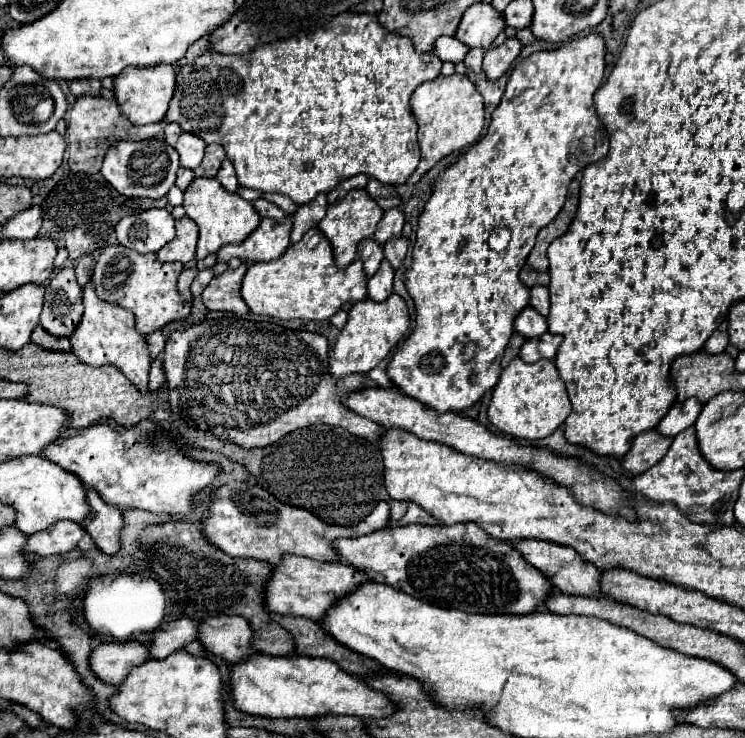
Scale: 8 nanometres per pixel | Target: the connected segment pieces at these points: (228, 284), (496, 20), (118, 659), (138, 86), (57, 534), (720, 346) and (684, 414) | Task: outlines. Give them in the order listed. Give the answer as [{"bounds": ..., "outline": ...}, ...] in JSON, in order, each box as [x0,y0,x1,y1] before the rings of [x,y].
[{"bounds":[202,262,248,314],"outline":[[[244,262],[238,270],[226,270],[222,276],[212,278],[212,282],[202,292],[202,302],[208,310],[224,310],[236,314],[248,314],[246,302],[240,298],[240,282],[248,264]]]},{"bounds":[454,2,504,50],"outline":[[[478,2],[464,12],[462,22],[454,36],[468,48],[488,50],[502,28],[504,28],[502,14],[496,12],[490,4]]]},{"bounds":[90,640,148,686],"outline":[[[136,640],[106,642],[92,650],[90,664],[100,680],[120,686],[134,666],[140,666],[148,660],[148,654],[148,646]]]},{"bounds":[114,66,176,126],"outline":[[[152,66],[152,68],[130,68],[124,70],[118,78],[114,78],[114,94],[120,104],[122,114],[136,126],[156,124],[166,118],[166,110],[170,106],[170,98],[174,96],[176,86],[176,68],[174,66]]]},{"bounds":[26,520,86,558],"outline":[[[64,520],[38,534],[32,534],[26,544],[26,552],[42,556],[42,558],[64,556],[72,552],[84,536],[86,536],[86,530],[82,530],[80,524]]]},{"bounds":[704,330,728,354],"outline":[[[714,330],[714,334],[706,340],[704,350],[710,354],[718,354],[718,352],[724,352],[726,346],[728,346],[728,334],[722,330]]]},{"bounds":[656,398,702,438],"outline":[[[696,398],[674,402],[670,410],[664,414],[664,418],[658,422],[656,430],[666,438],[674,438],[678,432],[690,428],[696,422],[700,410],[702,410],[702,404],[698,404]]]}]

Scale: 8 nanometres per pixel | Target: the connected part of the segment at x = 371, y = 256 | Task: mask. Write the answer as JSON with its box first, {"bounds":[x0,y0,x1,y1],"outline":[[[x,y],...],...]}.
{"bounds":[358,238,382,278],"outline":[[[372,238],[370,240],[364,240],[358,244],[358,256],[364,264],[364,274],[370,278],[378,272],[378,266],[382,262],[382,246],[378,246]]]}

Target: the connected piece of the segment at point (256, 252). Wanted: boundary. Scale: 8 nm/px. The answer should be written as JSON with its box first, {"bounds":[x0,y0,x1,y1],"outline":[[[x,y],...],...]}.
{"bounds":[218,216,290,264],"outline":[[[290,216],[284,222],[274,222],[266,218],[242,244],[222,246],[218,252],[218,262],[230,262],[232,258],[246,260],[248,264],[278,260],[290,246],[290,228]]]}

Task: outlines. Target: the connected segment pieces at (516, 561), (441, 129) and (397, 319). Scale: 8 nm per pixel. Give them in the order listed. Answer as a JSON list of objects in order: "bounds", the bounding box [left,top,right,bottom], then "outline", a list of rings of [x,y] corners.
[{"bounds":[334,522,552,614],"outline":[[[474,522],[452,526],[388,526],[386,530],[378,530],[358,538],[338,538],[334,540],[334,548],[344,562],[366,572],[368,578],[372,578],[374,582],[390,584],[422,602],[440,608],[454,608],[470,614],[532,614],[536,610],[544,610],[548,594],[552,594],[552,586],[550,582],[546,582],[546,576],[534,570],[534,566],[530,566],[530,562],[526,562],[508,540],[490,538]]]},{"bounds":[398,74,484,208],"outline":[[[466,74],[438,76],[434,80],[420,84],[412,94],[410,106],[412,106],[416,122],[420,126],[418,144],[420,144],[420,150],[422,150],[422,160],[420,160],[416,172],[408,178],[408,182],[398,186],[398,194],[402,198],[400,208],[406,206],[406,202],[412,196],[414,184],[420,180],[420,176],[424,172],[428,172],[440,158],[448,156],[450,152],[462,150],[462,148],[478,142],[478,138],[482,136],[482,130],[484,130],[482,94],[476,90],[476,86],[470,82],[470,78]]]},{"bounds":[330,294,410,380],"outline":[[[390,294],[384,302],[374,302],[364,298],[356,302],[348,312],[348,322],[340,332],[332,352],[330,352],[330,374],[336,380],[342,380],[354,372],[368,374],[374,366],[378,366],[392,348],[404,338],[410,330],[410,312],[406,302],[398,294]]]}]

